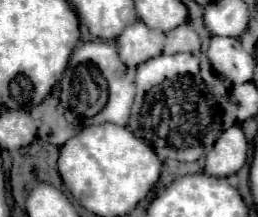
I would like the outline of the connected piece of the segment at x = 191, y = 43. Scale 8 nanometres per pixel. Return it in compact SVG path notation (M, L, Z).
M179 25L175 29L171 29L171 33L167 33L167 41L165 41L165 49L163 53L197 53L201 47L199 35L187 25Z

